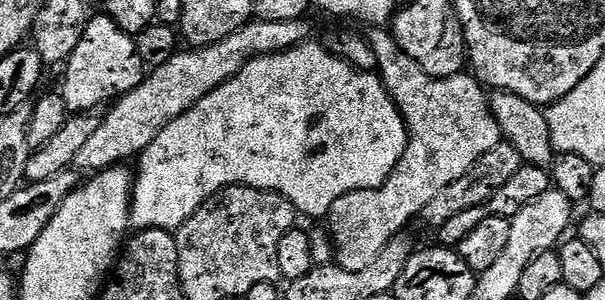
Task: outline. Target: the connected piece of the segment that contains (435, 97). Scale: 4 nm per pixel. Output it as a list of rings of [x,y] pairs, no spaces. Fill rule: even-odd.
[[[372,30],[369,40],[376,53],[377,74],[407,122],[407,148],[385,185],[337,197],[325,217],[325,223],[331,226],[329,236],[334,244],[334,262],[349,273],[369,269],[369,265],[381,257],[381,249],[385,249],[393,237],[404,234],[441,189],[465,177],[489,149],[501,142],[488,92],[474,74],[434,79],[413,57],[404,53],[390,30]]]

